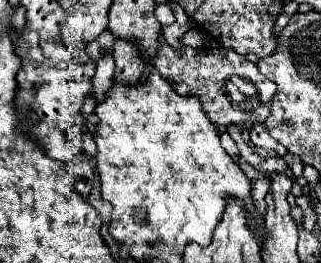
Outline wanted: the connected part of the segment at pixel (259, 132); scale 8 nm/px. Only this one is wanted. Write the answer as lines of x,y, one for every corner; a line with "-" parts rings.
259,123
259,125
253,125
253,129
251,129
251,141
255,141
255,145
257,147
265,147
265,149
273,149
279,157
285,157
285,149
267,133
267,129
265,129
265,125
263,123

